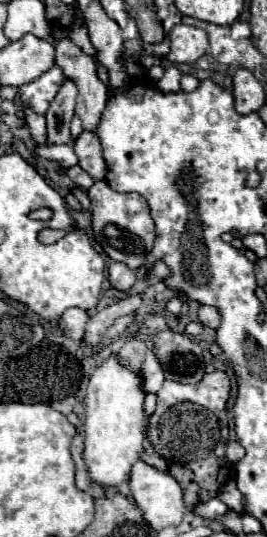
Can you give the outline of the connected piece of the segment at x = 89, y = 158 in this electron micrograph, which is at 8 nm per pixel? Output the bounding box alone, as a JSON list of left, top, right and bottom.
[75,132,107,180]

